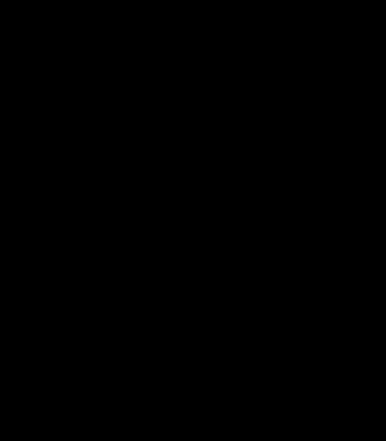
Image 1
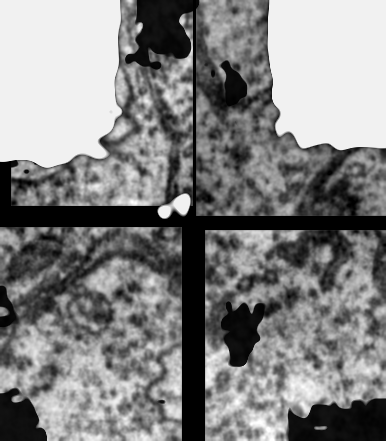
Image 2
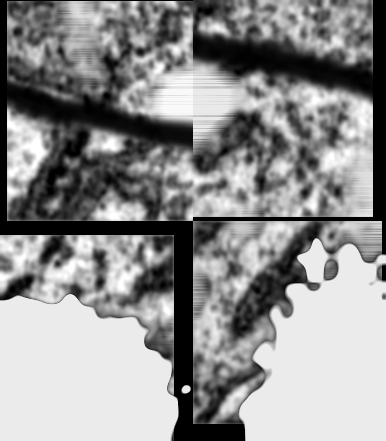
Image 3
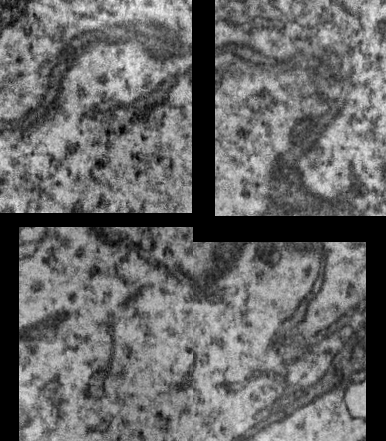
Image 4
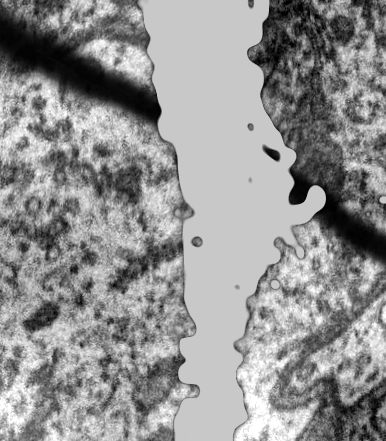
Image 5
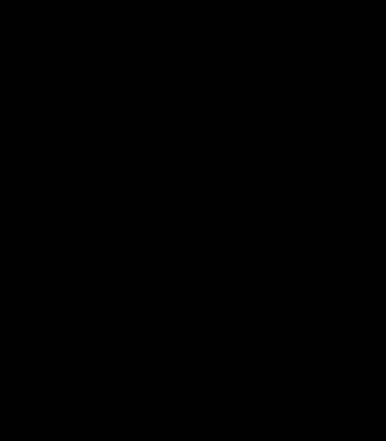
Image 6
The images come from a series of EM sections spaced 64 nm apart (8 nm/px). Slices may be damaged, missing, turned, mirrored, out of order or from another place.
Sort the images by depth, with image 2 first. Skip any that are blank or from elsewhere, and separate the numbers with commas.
2, 5, 4, 3

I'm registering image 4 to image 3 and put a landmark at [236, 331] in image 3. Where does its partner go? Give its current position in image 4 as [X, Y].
[217, 405]

